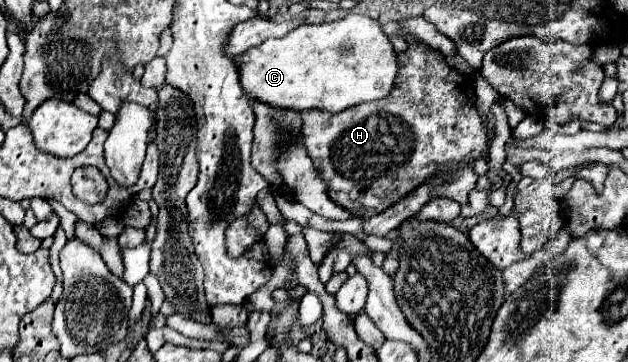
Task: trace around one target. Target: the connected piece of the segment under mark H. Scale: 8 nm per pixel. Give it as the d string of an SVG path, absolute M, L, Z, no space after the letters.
M410 41L408 43L408 51L406 53L400 53L398 55L400 59L400 73L396 77L396 87L392 89L392 93L380 101L370 101L370 103L360 103L360 105L354 105L342 113L336 113L336 115L330 115L326 111L320 111L320 109L310 109L310 111L304 111L304 125L302 125L302 139L304 139L304 147L308 151L308 155L312 157L314 165L318 167L320 175L326 179L328 183L328 195L330 199L334 199L338 205L342 205L344 209L350 209L354 211L358 217L372 217L372 215L378 215L382 213L384 209L388 209L390 205L394 205L398 199L402 199L406 193L410 193L412 189L416 189L420 183L424 183L430 175L436 175L436 173L448 173L452 171L454 167L458 165L464 165L464 163L474 163L474 159L478 155L486 155L488 151L488 145L490 145L490 137L488 133L484 131L482 127L482 117L478 115L476 111L476 93L474 93L474 87L472 87L472 81L462 75L460 71L456 71L454 67L450 67L444 57L440 55L440 51L436 49L430 49L428 45L420 43L420 41Z

